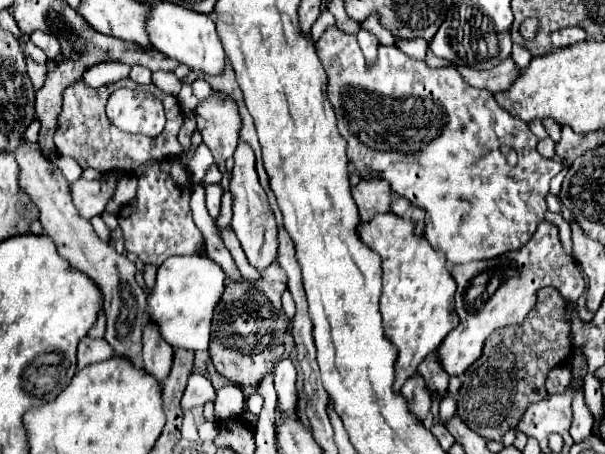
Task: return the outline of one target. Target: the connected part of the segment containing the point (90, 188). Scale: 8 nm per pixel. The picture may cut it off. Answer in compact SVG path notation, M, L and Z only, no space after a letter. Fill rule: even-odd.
M108 174L108 180L102 182L90 182L80 178L70 184L70 196L74 206L78 206L82 218L90 220L92 216L98 216L104 210L114 188L116 188L114 174Z

